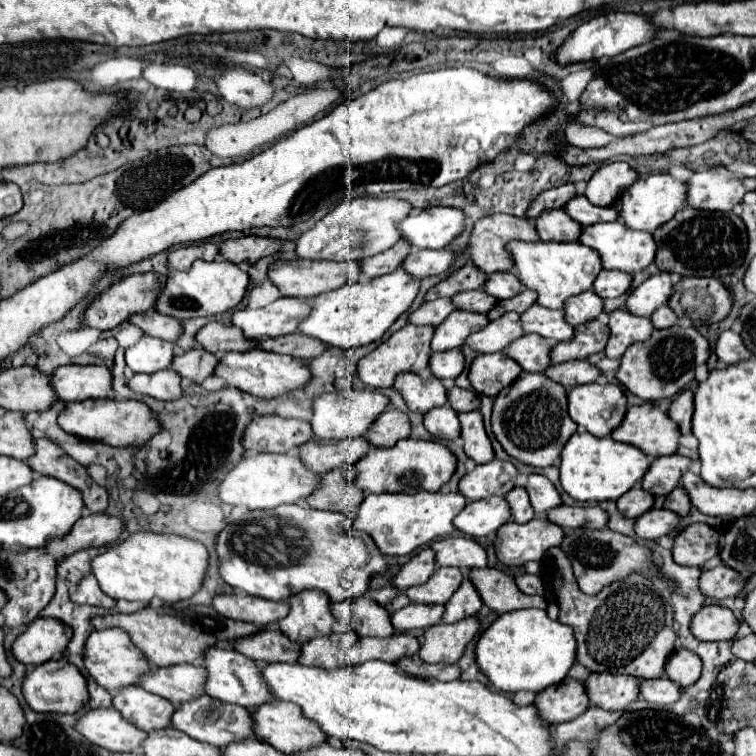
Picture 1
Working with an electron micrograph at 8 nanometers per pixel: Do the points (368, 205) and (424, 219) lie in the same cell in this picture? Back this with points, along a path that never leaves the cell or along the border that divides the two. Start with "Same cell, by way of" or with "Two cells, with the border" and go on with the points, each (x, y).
Two cells, with the border (402, 239), (397, 225), (401, 220), (404, 220), (404, 217), (409, 216), (415, 210)

